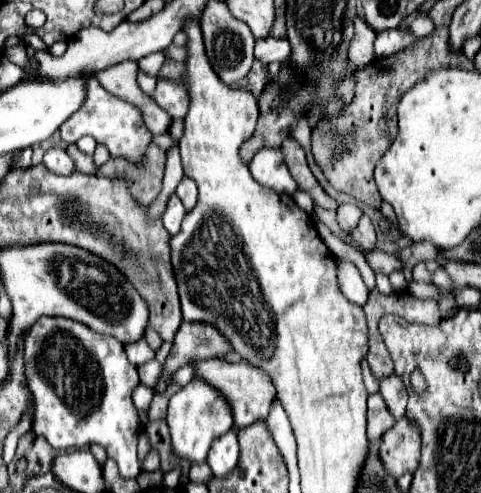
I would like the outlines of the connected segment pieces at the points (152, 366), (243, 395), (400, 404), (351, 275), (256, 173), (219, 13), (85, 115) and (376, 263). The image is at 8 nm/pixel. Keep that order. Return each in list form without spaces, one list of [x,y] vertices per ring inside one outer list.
[[[154,359],[154,361],[148,361],[148,363],[138,366],[137,371],[140,373],[140,383],[144,383],[148,387],[154,387],[160,373],[162,373],[162,365]]]
[[[208,359],[208,361],[194,361],[196,375],[204,377],[212,387],[216,387],[230,403],[234,411],[234,423],[238,429],[244,429],[256,421],[264,421],[270,413],[270,407],[276,399],[276,387],[272,383],[272,377],[264,373],[262,369],[240,361],[240,363],[224,363],[220,359]]]
[[[390,375],[388,379],[380,381],[380,393],[382,393],[382,397],[384,397],[390,413],[396,419],[404,417],[404,413],[406,413],[406,401],[408,401],[408,391],[404,389],[404,383],[396,375]]]
[[[338,257],[338,287],[342,295],[356,305],[364,305],[368,299],[368,289],[362,283],[360,271],[356,269],[354,263],[344,261],[340,257]]]
[[[262,147],[248,163],[248,169],[256,181],[262,185],[276,189],[278,193],[292,195],[296,191],[296,183],[292,181],[292,175],[288,173],[288,167],[284,163],[282,151],[272,147]]]
[[[208,1],[202,17],[202,33],[204,33],[204,45],[206,45],[206,57],[216,71],[216,75],[226,83],[234,85],[236,81],[244,79],[252,67],[254,55],[254,37],[242,21],[236,21],[232,13],[228,11],[228,5],[224,1]]]
[[[96,77],[88,81],[88,97],[84,105],[60,127],[60,135],[66,143],[72,143],[84,135],[90,135],[96,139],[98,145],[104,145],[110,151],[110,157],[122,157],[132,165],[142,165],[144,153],[152,141],[152,133],[144,125],[142,111],[136,105],[126,103],[110,95],[108,91],[100,89],[100,83],[96,81]]]
[[[384,251],[366,253],[366,261],[368,261],[368,265],[370,265],[374,271],[380,271],[380,273],[386,273],[386,275],[392,273],[392,271],[402,271],[402,269],[404,269],[400,257],[388,255],[388,253],[384,253]]]

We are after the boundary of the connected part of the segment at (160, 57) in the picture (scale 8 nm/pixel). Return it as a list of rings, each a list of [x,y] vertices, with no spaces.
[[[156,52],[148,55],[148,57],[145,57],[144,59],[141,59],[139,61],[139,67],[142,71],[148,75],[156,76],[165,61],[165,56],[161,53],[162,52]]]

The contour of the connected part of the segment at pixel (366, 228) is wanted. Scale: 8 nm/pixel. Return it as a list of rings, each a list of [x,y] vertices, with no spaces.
[[[364,215],[360,219],[360,225],[352,231],[352,237],[364,247],[364,251],[374,251],[374,247],[376,247],[376,229],[374,229],[372,221],[368,219],[368,215]]]

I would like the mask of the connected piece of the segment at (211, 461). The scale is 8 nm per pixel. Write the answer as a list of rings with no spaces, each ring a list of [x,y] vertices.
[[[228,431],[224,437],[218,437],[212,443],[212,447],[208,451],[206,463],[210,465],[210,469],[212,469],[212,473],[216,477],[224,477],[226,473],[230,473],[230,469],[236,465],[236,461],[238,461],[236,433],[234,431]]]

